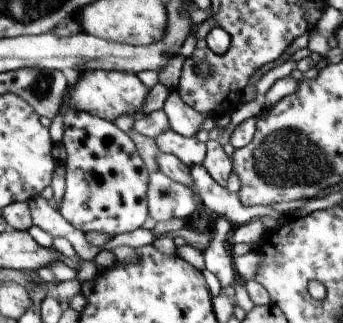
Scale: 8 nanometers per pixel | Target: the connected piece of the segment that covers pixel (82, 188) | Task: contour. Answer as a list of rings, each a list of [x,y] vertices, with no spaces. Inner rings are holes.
[[[86,111],[64,113],[61,141],[68,157],[66,186],[59,212],[78,231],[98,231],[112,237],[142,228],[148,215],[148,177],[144,161],[130,136],[116,124]]]

